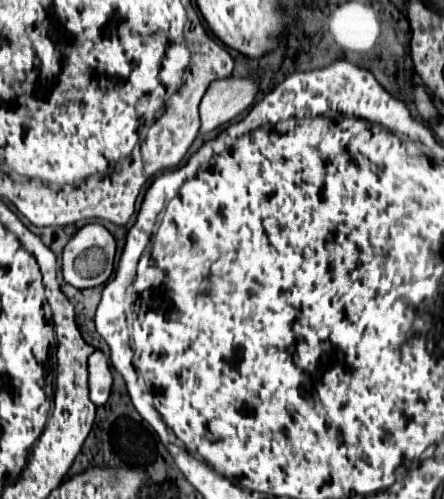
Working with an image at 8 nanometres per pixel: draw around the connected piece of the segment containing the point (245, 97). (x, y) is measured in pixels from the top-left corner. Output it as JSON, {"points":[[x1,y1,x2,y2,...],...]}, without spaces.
{"points":[[224,78,212,82,200,102,200,132,212,132,242,114,254,102,256,92,258,84,252,78]]}

